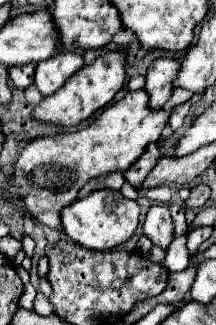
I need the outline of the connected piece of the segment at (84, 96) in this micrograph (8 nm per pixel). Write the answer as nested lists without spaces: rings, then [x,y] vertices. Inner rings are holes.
[[[122,48],[108,50],[102,56],[98,56],[92,64],[84,66],[72,78],[68,78],[66,84],[58,92],[44,98],[34,108],[34,112],[32,112],[34,118],[38,118],[42,122],[52,122],[52,124],[64,124],[64,126],[74,126],[80,120],[90,118],[98,108],[106,106],[126,84],[126,56],[128,54]]]

